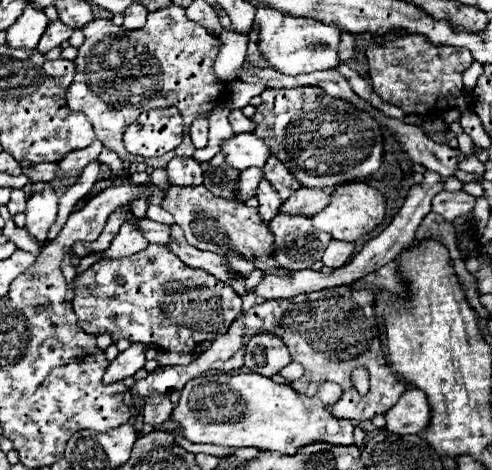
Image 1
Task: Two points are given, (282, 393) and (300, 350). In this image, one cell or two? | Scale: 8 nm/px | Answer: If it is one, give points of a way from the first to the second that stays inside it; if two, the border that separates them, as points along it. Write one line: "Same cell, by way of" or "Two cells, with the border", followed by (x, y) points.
Two cells, with the border (291, 385), (295, 392), (308, 397), (314, 396), (319, 391), (321, 384), (328, 381), (336, 382), (343, 391)

